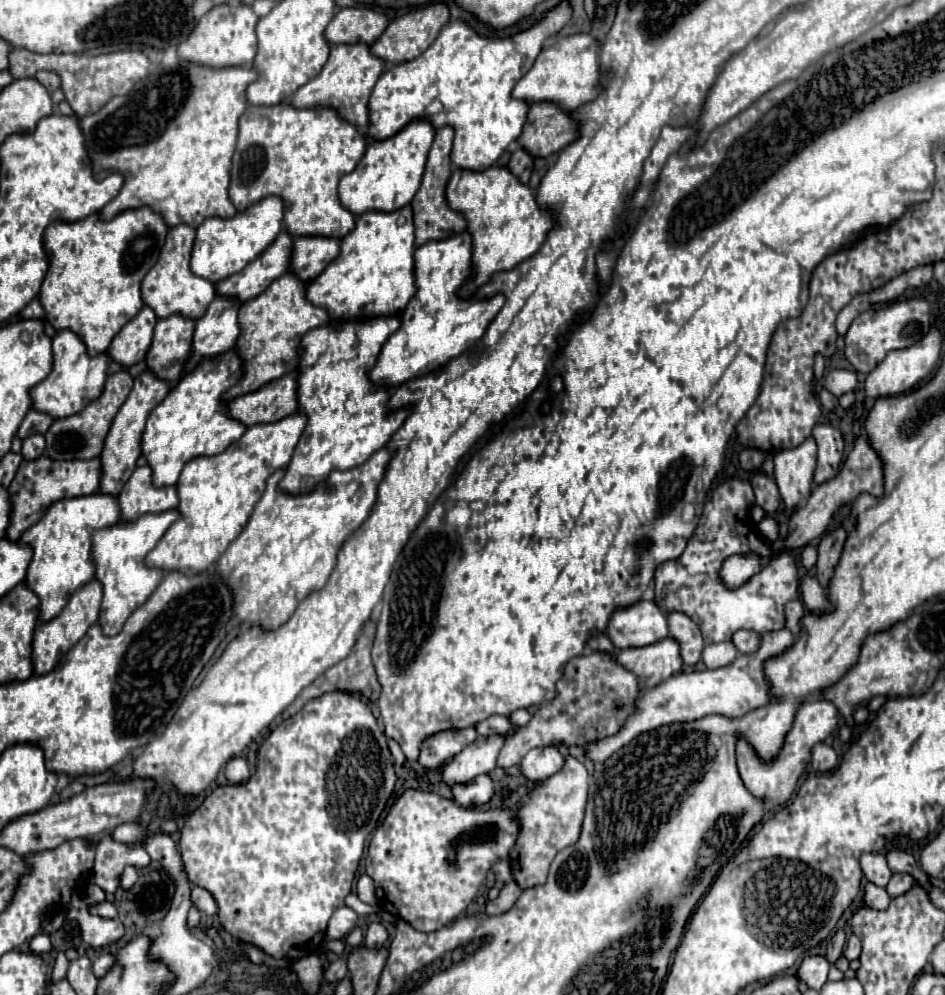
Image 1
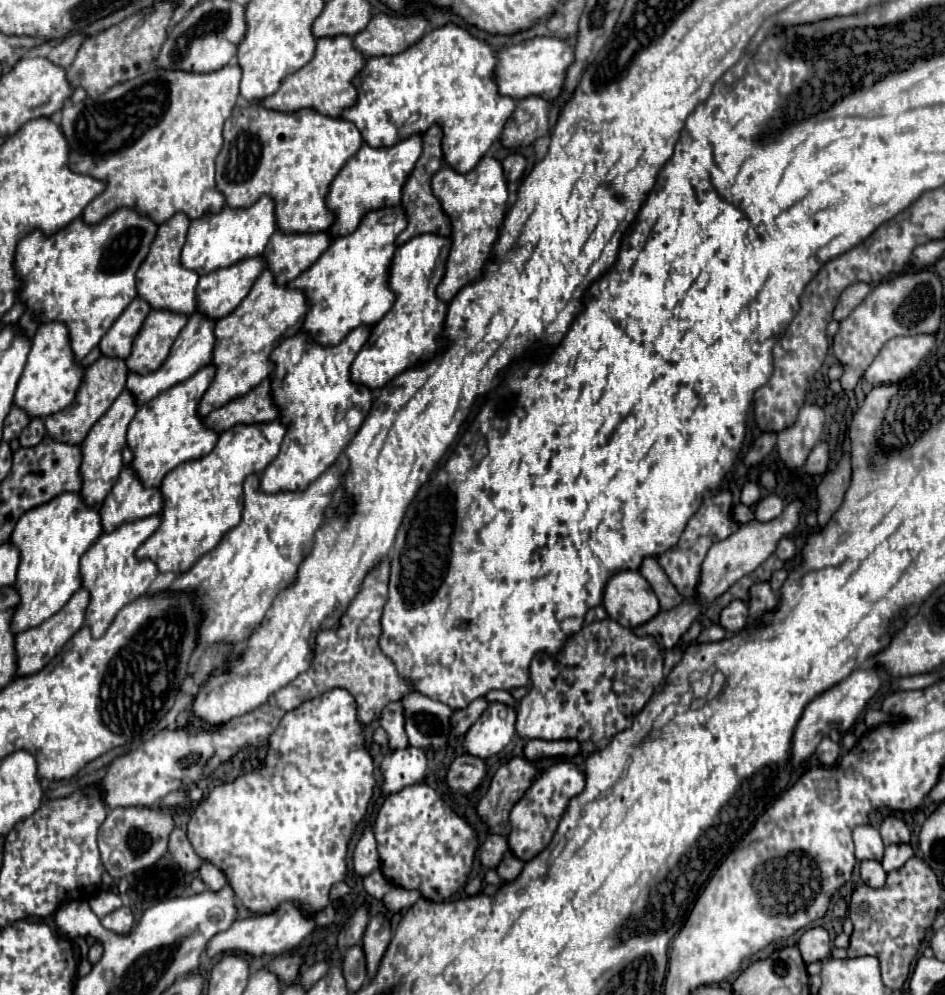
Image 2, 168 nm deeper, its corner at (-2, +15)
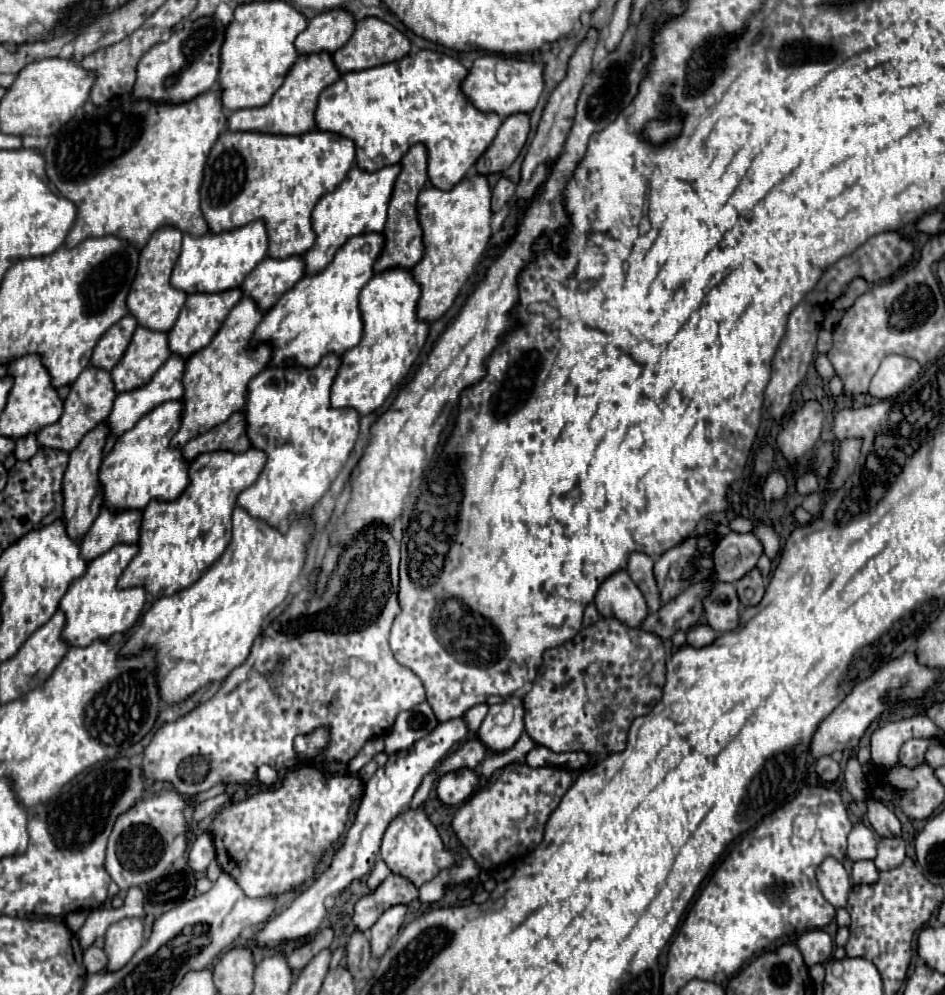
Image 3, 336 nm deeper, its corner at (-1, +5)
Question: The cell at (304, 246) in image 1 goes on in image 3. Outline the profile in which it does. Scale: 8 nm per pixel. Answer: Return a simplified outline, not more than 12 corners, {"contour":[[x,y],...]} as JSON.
{"contour":[[301,256],[265,258],[241,292],[265,314],[305,274]]}

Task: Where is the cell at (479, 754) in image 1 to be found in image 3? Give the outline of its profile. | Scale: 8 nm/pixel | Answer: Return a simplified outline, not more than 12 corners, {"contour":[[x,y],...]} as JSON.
{"contour":[[509,696],[515,706],[511,724],[505,728],[493,718],[501,704],[489,706],[477,736],[493,752],[511,748],[525,730],[523,700]]}

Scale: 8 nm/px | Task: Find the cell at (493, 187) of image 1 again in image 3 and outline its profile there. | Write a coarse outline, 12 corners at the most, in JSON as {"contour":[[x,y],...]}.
{"contour":[[477,174],[423,188],[425,254],[411,268],[417,318],[451,308],[491,238],[491,190]]}

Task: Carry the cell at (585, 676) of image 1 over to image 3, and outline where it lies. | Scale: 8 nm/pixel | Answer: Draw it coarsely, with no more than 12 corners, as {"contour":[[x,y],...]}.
{"contour":[[617,618],[543,654],[525,732],[613,754],[661,698],[661,638]]}

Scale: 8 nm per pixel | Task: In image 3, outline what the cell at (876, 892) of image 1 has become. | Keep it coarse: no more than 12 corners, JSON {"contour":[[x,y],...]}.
{"contour":[[873,860],[853,862],[855,884],[871,884],[879,876]]}

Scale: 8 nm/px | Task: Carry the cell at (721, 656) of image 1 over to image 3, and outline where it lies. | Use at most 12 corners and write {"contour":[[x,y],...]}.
{"contour":[[697,624],[687,632],[687,644],[699,648],[715,640],[707,624]]}

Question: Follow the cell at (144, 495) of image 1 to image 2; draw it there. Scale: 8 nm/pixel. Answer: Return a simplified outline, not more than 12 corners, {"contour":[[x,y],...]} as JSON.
{"contour":[[124,466],[106,496],[104,532],[160,514],[160,488]]}

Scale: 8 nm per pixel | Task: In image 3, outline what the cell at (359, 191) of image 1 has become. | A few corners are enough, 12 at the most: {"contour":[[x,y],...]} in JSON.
{"contour":[[353,166],[311,214],[305,274],[353,236],[383,232],[399,166]]}

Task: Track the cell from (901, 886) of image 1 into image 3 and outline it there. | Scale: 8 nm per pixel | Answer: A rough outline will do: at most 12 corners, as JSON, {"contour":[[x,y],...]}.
{"contour":[[901,836],[879,840],[877,870],[891,870],[905,860]]}

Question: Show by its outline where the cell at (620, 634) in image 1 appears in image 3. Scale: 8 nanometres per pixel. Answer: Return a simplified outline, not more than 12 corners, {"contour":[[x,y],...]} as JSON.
{"contour":[[625,570],[597,590],[601,616],[639,626],[649,614],[645,598]]}

